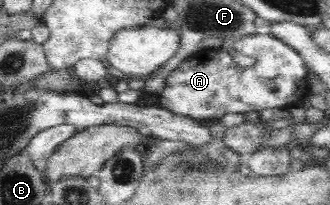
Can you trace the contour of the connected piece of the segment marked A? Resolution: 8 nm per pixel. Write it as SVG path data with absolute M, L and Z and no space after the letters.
M267 31L235 39L233 48L236 55L246 55L256 62L243 68L236 65L232 53L225 49L200 49L166 76L157 96L158 106L178 116L209 124L219 122L228 114L260 113L275 108L287 110L288 105L298 100L296 94L304 86L307 64L294 48Z

